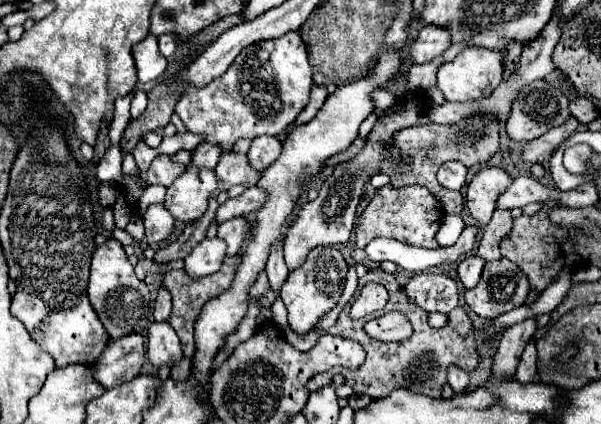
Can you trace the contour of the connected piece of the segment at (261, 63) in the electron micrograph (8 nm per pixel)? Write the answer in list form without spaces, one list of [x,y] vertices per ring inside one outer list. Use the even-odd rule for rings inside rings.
[[[289,32],[277,40],[251,44],[233,60],[223,76],[201,90],[189,88],[177,102],[175,114],[189,132],[205,134],[207,142],[231,150],[239,138],[253,140],[263,134],[283,134],[307,106],[311,84],[313,78],[305,44],[299,32]]]

